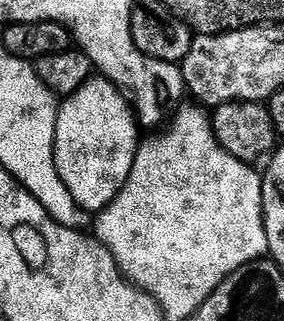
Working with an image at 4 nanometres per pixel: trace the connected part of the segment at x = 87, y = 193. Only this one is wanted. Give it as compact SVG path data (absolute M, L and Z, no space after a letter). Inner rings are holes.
M93 77L59 106L58 123L55 125L55 167L60 185L73 196L80 209L89 213L100 212L120 194L133 167L140 146L140 129L135 113L125 94L105 77Z

